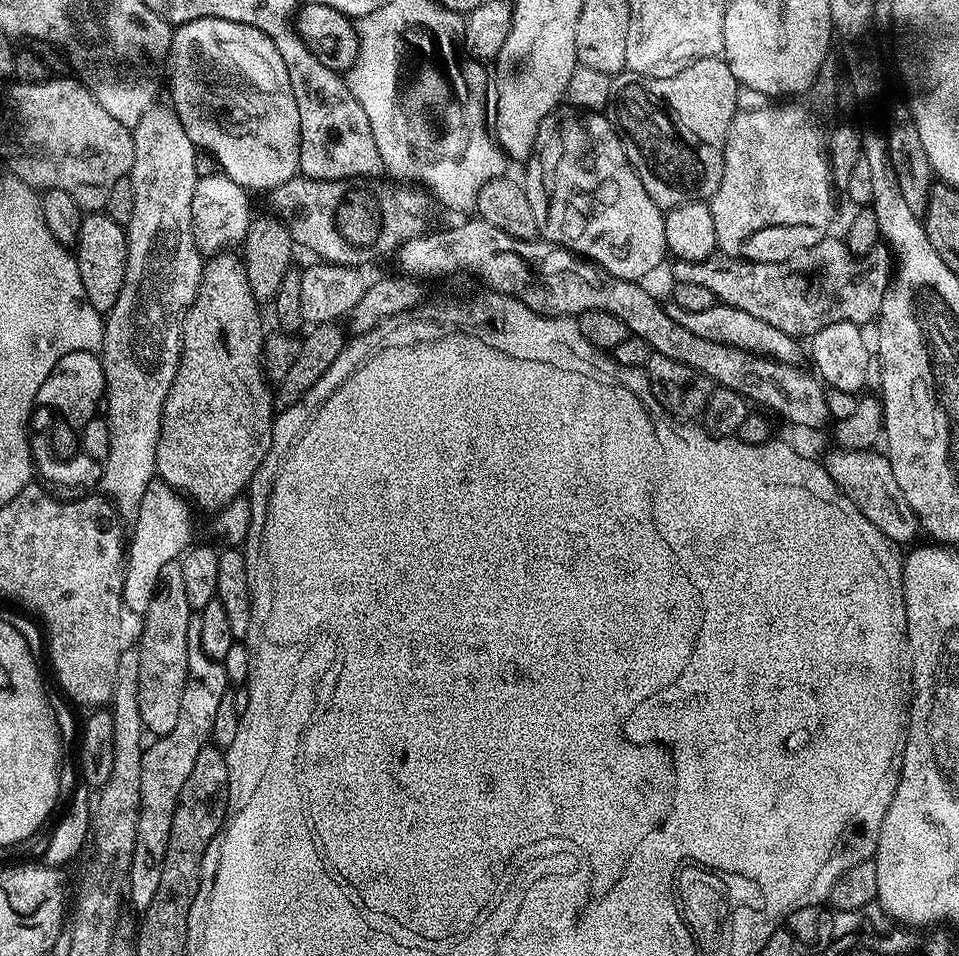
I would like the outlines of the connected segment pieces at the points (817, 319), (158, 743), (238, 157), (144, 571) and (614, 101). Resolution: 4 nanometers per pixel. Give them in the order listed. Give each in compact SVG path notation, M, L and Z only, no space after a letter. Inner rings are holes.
M840 238L832 239L822 239L782 262L755 264L753 260L738 260L735 256L723 254L713 254L698 262L673 259L671 279L675 282L694 282L698 286L706 286L706 290L710 290L710 294L714 294L719 303L746 310L746 314L754 314L754 318L770 322L770 326L778 326L782 334L793 338L811 338L826 326L834 326L834 322L867 326L871 320L873 323L879 317L884 295L890 289L890 276L888 280L884 272L860 272L861 261L848 249L845 241Z
M193 614L188 635L188 681L182 690L182 706L178 706L178 723L170 734L155 737L145 747L142 758L138 838L134 842L134 862L130 866L126 893L137 913L143 914L158 891L162 862L166 862L166 842L170 842L170 822L174 822L174 810L180 801L182 786L186 786L186 778L190 778L190 770L194 770L198 750L212 739L214 714L222 702L222 694L230 691L228 672L224 667L221 661L210 658L210 654L202 650L202 618Z
M202 18L192 20L188 24L179 25L172 34L172 51L166 61L166 84L172 87L171 107L174 109L176 117L182 122L190 142L195 144L197 149L203 150L216 159L219 171L223 175L230 177L238 186L253 193L271 193L273 188L282 186L282 182L291 180L297 175L300 166L300 127L298 126L298 102L294 102L294 94L290 90L290 74L286 62L282 62L282 54L278 54L278 46L270 42L262 30L254 26L246 26L238 22L230 22L222 18Z
M159 478L152 479L146 486L146 494L142 494L142 506L138 506L138 514L131 525L130 539L126 544L124 573L124 607L129 613L133 612L136 618L143 617L150 606L162 566L171 560L179 560L189 547L192 526L184 520L184 508L180 503L181 497Z
M711 56L702 58L685 64L684 68L678 74L670 78L650 78L649 76L639 76L636 72L622 71L618 75L611 77L612 85L610 86L610 119L612 125L616 128L616 133L620 135L622 146L626 150L626 158L632 164L633 170L638 174L642 186L646 186L646 194L654 198L654 202L661 210L676 208L679 204L685 204L691 200L707 201L718 190L722 182L722 170L724 169L724 151L726 150L726 138L730 130L730 122L735 118L738 111L736 99L740 85L737 84L730 66L720 56Z

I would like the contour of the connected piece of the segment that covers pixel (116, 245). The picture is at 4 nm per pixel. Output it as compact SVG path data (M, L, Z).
M100 210L85 215L81 222L81 229L76 235L74 255L78 274L82 274L82 286L86 290L86 298L90 306L94 306L94 310L102 314L111 312L114 302L118 302L118 294L126 278L128 234L125 225L114 222L114 218L110 218Z

